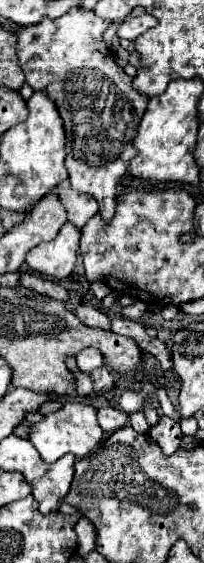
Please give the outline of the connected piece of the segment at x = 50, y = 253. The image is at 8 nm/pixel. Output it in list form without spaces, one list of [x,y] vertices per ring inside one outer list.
[[[66,222],[52,242],[38,244],[28,252],[26,264],[36,272],[66,278],[74,270],[78,256],[78,242],[80,242],[80,230],[72,222]]]

